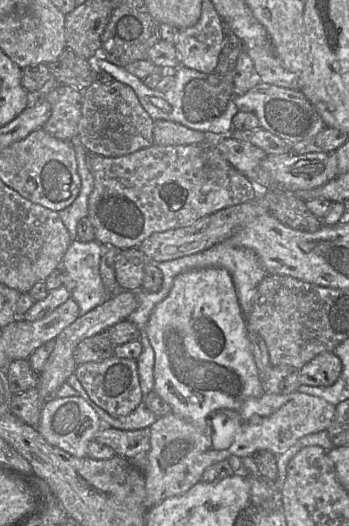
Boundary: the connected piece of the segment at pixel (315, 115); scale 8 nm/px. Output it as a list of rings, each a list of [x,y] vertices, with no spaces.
[[[260,82],[243,95],[234,96],[232,100],[238,111],[254,113],[261,128],[289,142],[310,138],[326,127],[317,109],[299,89]]]

